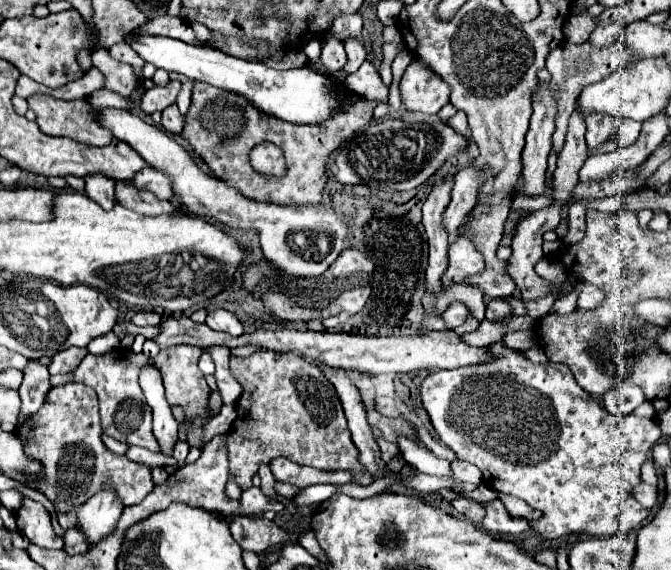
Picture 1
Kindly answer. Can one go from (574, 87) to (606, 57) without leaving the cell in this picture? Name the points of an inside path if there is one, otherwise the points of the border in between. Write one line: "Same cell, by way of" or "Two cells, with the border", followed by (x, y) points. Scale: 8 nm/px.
Same cell, by way of (586, 70)

